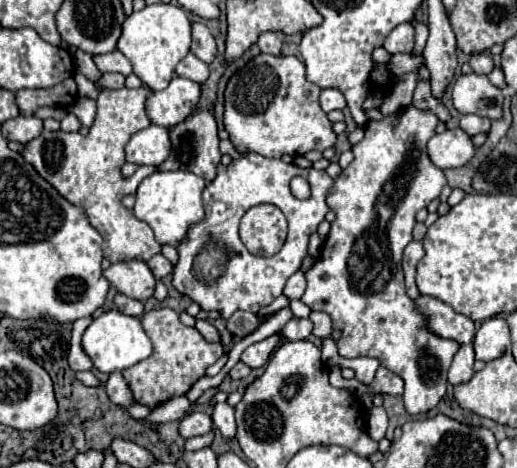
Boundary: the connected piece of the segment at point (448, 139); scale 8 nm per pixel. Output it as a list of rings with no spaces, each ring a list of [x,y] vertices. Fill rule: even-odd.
[[[455,128],[445,130],[443,134],[435,134],[427,144],[427,152],[437,168],[447,170],[465,166],[473,158],[475,148],[471,138],[461,128]]]

